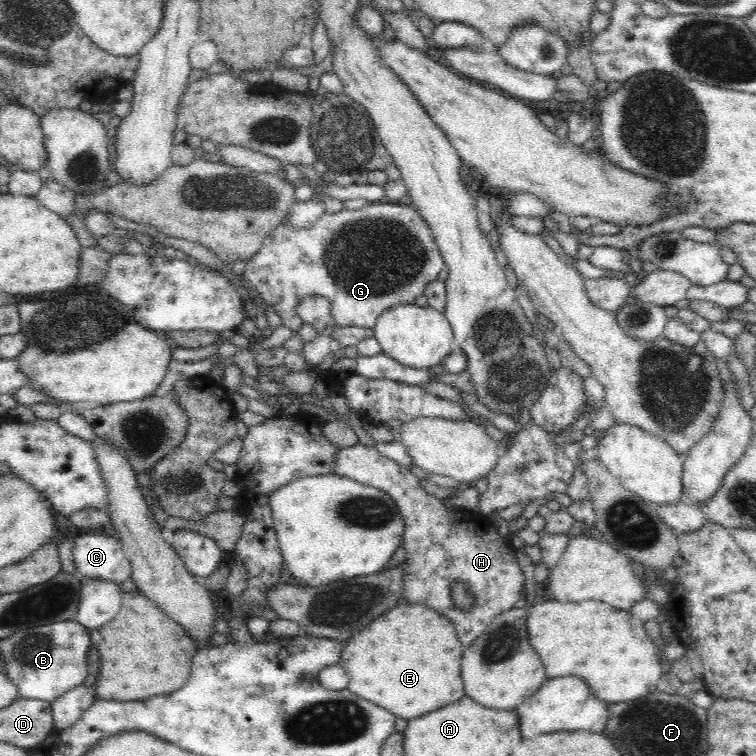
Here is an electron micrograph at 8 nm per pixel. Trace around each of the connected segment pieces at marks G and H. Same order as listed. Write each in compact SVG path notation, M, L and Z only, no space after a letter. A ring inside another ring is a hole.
M375 202L360 210L342 210L334 215L326 213L308 228L296 229L288 223L280 223L264 239L260 250L247 260L243 275L259 296L276 309L283 325L292 332L302 324L297 306L307 296L328 299L338 327L373 328L376 318L386 308L413 303L426 285L438 279L443 268L442 255L430 235L430 227L411 205Z
M358 442L354 446L340 448L334 454L328 473L378 488L392 497L404 521L402 544L407 552L407 573L402 598L408 605L422 604L448 618L464 646L475 642L496 616L512 609L528 590L524 586L524 572L516 559L518 544L504 533L502 525L477 512L448 509L443 500L427 494L420 487L420 480L407 465L401 466L382 456L375 446L368 447ZM452 580L463 582L471 590L476 604L468 612L453 608L448 591Z

